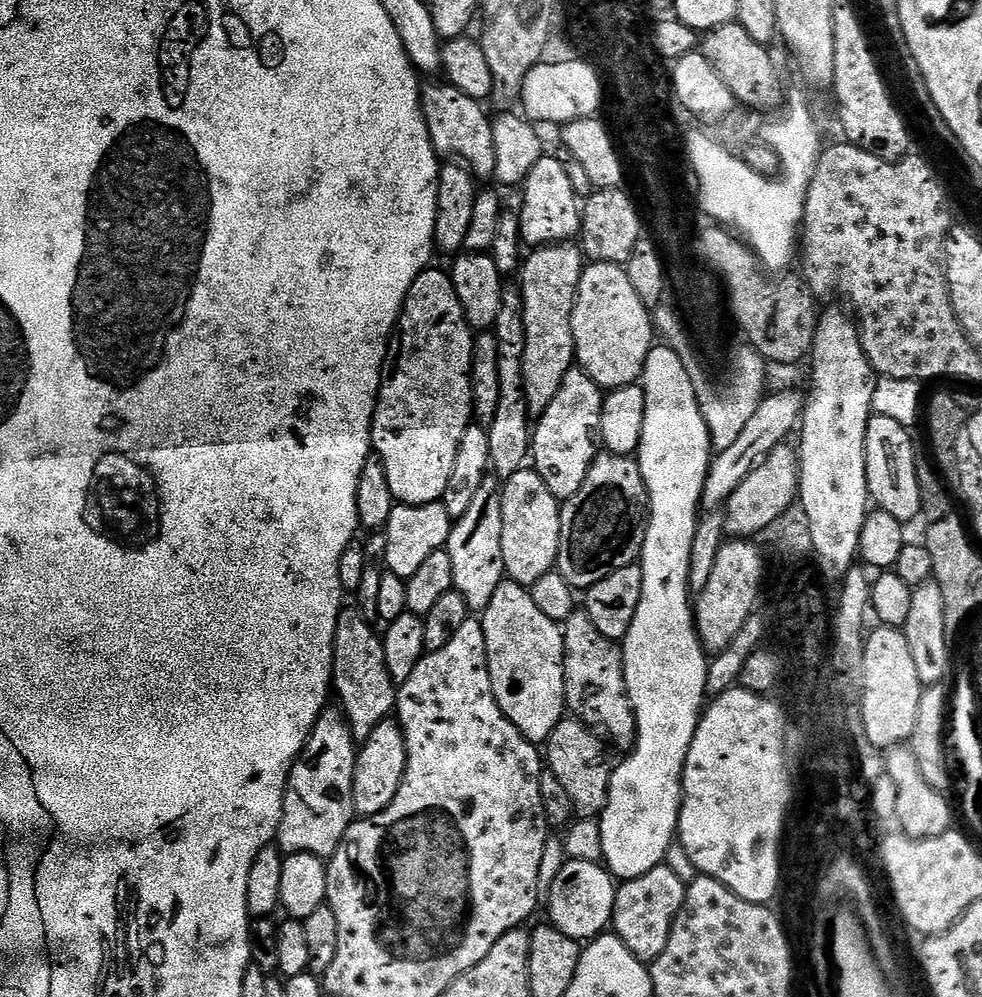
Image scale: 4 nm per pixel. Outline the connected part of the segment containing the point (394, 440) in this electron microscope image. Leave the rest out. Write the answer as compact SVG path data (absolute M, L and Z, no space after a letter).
M436 266L425 268L400 311L400 321L388 346L388 357L380 375L380 396L372 419L372 447L386 470L390 494L401 504L435 504L443 501L454 458L458 458L458 442L473 423L472 411L472 341L474 329L468 323L458 302L454 282L447 271L439 272Z

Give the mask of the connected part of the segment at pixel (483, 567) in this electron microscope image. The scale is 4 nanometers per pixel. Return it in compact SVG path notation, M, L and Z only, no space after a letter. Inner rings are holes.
M489 474L478 489L474 503L462 518L452 525L452 533L446 545L450 562L454 565L452 587L462 598L466 598L469 613L483 614L494 598L494 590L506 579L502 562L502 480Z

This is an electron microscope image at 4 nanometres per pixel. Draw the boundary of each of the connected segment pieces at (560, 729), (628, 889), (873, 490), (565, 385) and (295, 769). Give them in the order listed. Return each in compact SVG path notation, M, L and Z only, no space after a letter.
M565 718L548 735L546 741L546 768L562 782L566 794L570 794L573 813L581 821L595 821L603 816L612 781L613 765L608 764L608 752L599 731L593 730L579 718Z
M667 863L658 865L654 870L642 874L638 878L625 880L617 887L610 925L611 931L628 947L630 954L634 954L634 958L638 958L644 965L653 964L658 958L658 954L662 954L662 950L666 950L672 923L678 910L682 910L685 887L682 878L678 878L678 874L674 874L674 870L670 870Z
M873 415L866 426L864 457L866 458L866 482L871 503L879 511L894 514L902 522L909 522L922 512L922 494L918 486L916 458L918 449L912 441L913 433L894 422L894 418Z
M574 366L566 374L566 378L562 378L562 390L558 390L554 402L550 402L550 406L546 406L546 410L535 421L530 460L542 482L550 486L550 494L554 494L561 502L578 494L598 455L604 398L605 393L594 382L594 378L590 378L590 374L586 374L583 368Z
M325 707L288 775L278 833L281 853L305 852L321 858L330 858L336 853L354 819L352 779L357 751L358 741L352 736L343 708Z

